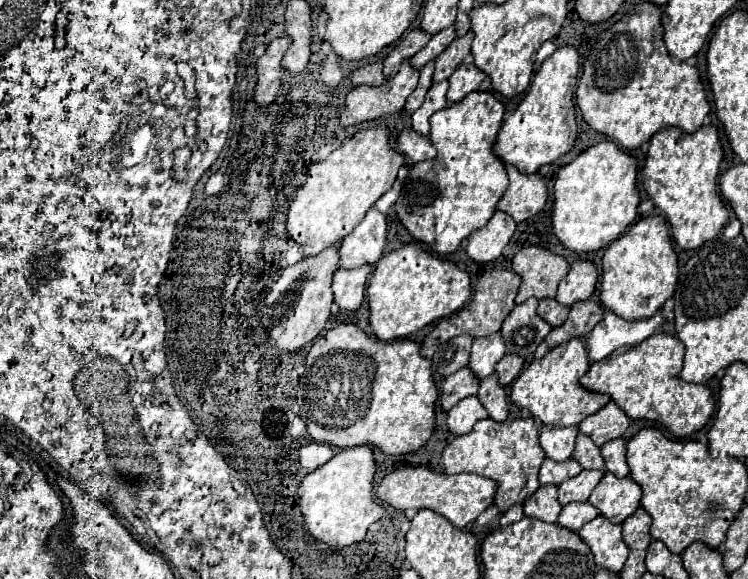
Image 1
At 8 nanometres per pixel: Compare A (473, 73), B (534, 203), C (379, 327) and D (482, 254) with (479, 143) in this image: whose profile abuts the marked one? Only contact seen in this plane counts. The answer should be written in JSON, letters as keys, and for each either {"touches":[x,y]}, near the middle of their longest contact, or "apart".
{"A":{"touches":[463,97]},"B":{"touches":[507,186]},"C":{"touches":[428,248]},"D":{"touches":[483,226]}}

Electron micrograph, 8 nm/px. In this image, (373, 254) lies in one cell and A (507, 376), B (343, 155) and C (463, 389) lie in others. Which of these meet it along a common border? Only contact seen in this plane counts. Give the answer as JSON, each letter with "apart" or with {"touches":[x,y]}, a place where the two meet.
{"A":"apart","B":{"touches":[356,225]},"C":"apart"}

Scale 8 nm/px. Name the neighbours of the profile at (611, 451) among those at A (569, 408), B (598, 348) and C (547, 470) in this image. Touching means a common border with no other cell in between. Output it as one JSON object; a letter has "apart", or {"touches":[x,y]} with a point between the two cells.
{"A":"apart","B":"apart","C":"apart"}

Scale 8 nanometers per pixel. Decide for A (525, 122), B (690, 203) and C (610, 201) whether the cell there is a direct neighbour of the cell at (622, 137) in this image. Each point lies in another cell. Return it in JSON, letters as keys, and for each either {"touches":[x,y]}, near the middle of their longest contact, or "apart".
{"A":{"touches":[574,94]},"B":{"touches":[677,127]},"C":{"touches":[617,144]}}

